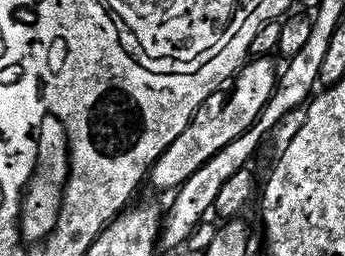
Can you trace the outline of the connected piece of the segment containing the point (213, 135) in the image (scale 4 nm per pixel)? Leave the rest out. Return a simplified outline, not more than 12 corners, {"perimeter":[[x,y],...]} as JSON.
{"perimeter":[[268,56],[250,60],[199,107],[148,170],[180,189],[256,123],[277,89]]}

